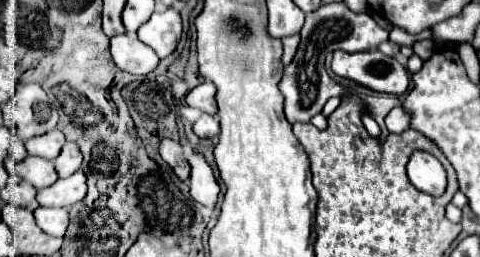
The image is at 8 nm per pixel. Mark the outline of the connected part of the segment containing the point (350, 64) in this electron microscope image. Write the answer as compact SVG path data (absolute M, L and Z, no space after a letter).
M334 51L332 71L382 93L402 95L410 85L408 71L394 57L388 57L382 51Z

